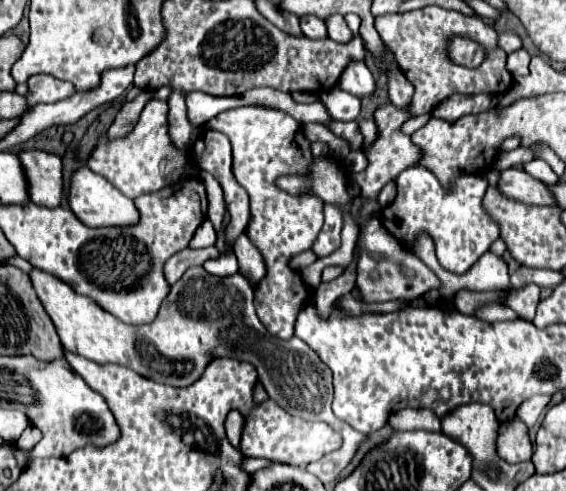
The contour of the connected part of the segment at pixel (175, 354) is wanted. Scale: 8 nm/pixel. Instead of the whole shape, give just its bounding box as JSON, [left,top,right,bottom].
[31,267,345,431]

